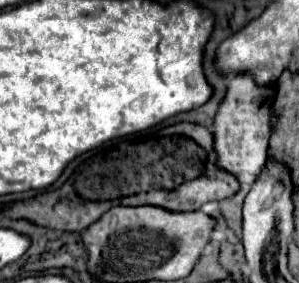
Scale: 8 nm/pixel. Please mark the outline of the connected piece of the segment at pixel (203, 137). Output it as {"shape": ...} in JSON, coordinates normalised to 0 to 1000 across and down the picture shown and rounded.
{"shape":[[[612,431],[612,438],[599,438],[599,473],[619,473],[619,481],[645,488],[686,537],[719,537],[712,530],[712,466],[699,452],[659,445],[659,438],[639,445],[639,438]]]}

